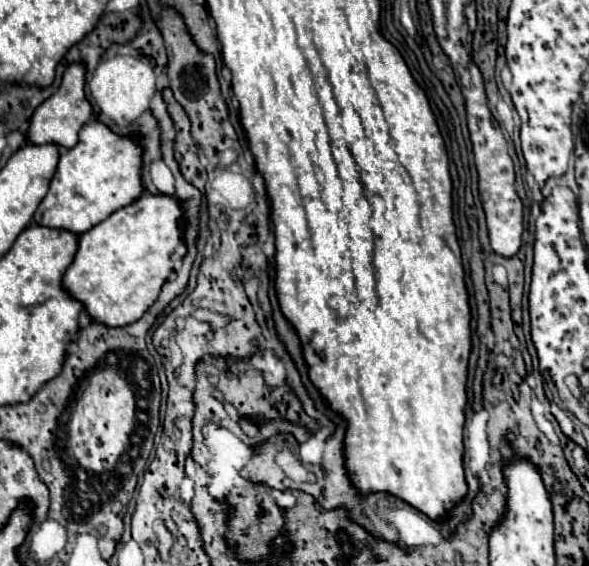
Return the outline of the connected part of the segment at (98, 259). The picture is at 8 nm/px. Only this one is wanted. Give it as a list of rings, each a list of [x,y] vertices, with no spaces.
[[[144,192],[138,200],[116,210],[106,220],[80,236],[80,248],[76,250],[74,262],[68,266],[68,272],[64,274],[64,288],[68,288],[68,292],[72,292],[72,296],[76,296],[76,300],[84,304],[84,310],[92,320],[108,324],[108,328],[132,324],[140,320],[140,316],[156,302],[156,296],[174,270],[174,264],[178,264],[186,254],[186,246],[178,228],[180,214],[180,204],[174,196],[152,196]]]

